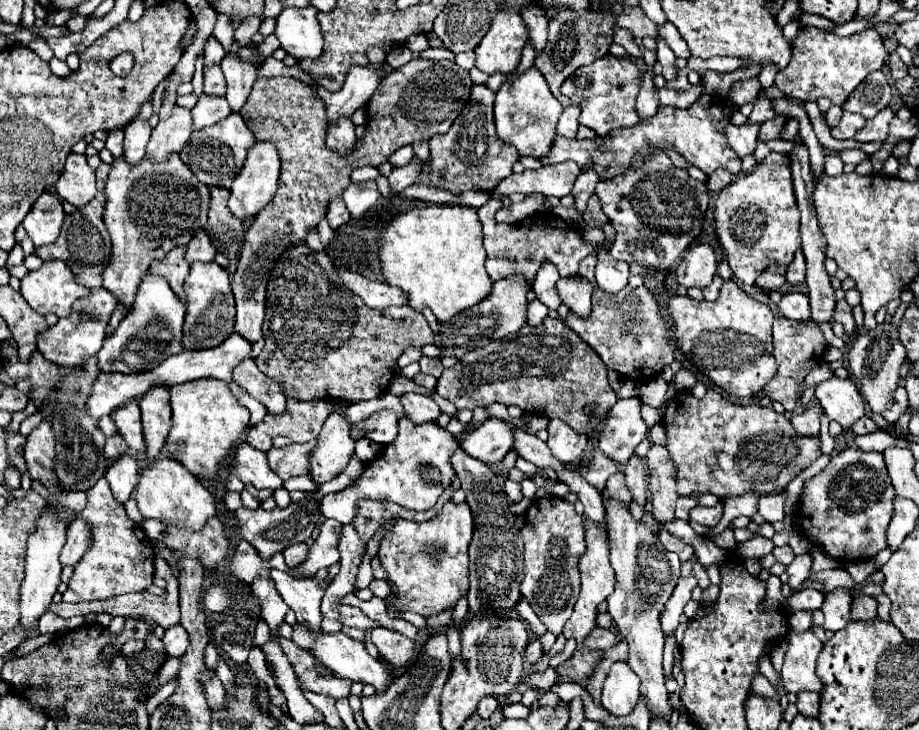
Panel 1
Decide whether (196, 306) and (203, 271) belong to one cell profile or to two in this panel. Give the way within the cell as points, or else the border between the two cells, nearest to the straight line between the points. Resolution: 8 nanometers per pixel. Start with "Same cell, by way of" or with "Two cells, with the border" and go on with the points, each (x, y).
Same cell, by way of (204, 297)

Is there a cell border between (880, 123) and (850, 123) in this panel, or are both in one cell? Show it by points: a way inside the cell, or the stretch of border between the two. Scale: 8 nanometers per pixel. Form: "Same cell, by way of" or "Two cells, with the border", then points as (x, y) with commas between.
Two cells, with the border (854, 138), (856, 137), (857, 132), (859, 132), (859, 130), (862, 130), (865, 127), (866, 119)

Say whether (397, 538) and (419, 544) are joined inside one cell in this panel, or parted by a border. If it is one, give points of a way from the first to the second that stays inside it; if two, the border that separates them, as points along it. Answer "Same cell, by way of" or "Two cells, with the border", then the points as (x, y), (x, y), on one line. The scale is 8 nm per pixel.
Same cell, by way of (408, 541)

